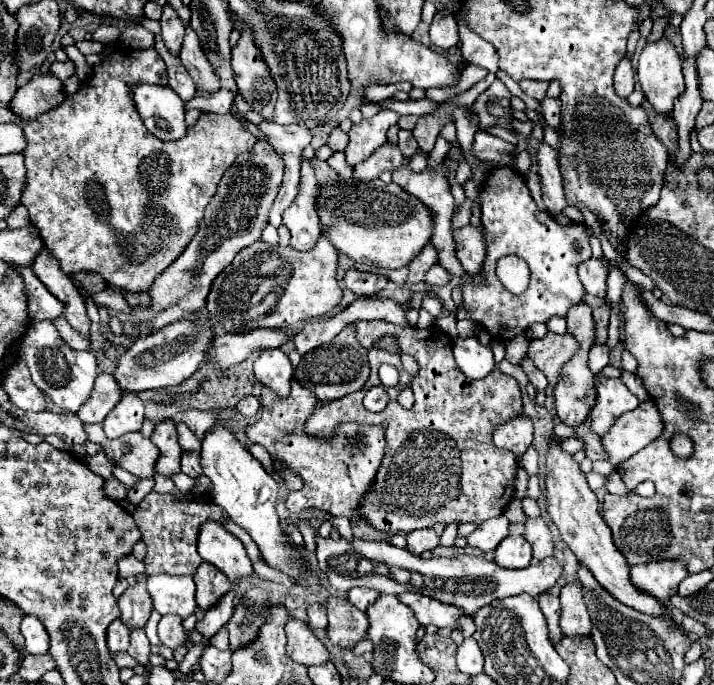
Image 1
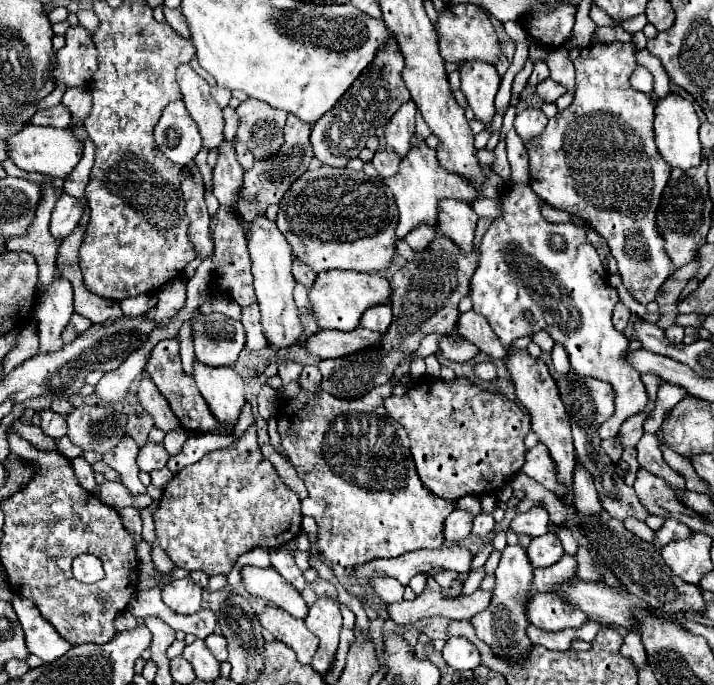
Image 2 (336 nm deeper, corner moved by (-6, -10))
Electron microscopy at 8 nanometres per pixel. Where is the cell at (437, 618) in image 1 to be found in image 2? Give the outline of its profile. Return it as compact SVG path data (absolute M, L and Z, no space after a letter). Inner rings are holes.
M380 576L380 578L374 578L372 582L372 588L376 590L376 594L392 604L392 602L402 602L404 600L404 586L400 582L396 582L394 578L388 578L388 576Z

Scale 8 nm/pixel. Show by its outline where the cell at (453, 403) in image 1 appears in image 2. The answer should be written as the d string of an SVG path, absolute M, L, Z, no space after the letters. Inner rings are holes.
M424 374L414 380L406 394L390 394L384 400L384 408L394 420L398 420L406 428L412 442L410 450L422 484L434 496L444 498L446 502L454 502L468 494L496 494L512 482L512 478L516 476L516 472L520 472L524 464L524 438L530 432L530 416L508 396L482 390L468 378L454 378L446 382Z

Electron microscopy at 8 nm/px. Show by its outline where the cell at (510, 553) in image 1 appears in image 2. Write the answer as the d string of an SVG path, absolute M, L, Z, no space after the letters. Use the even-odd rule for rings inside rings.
M546 532L542 538L532 538L528 550L528 560L534 568L540 568L540 566L550 566L554 562L558 562L558 558L564 554L562 550L562 544L560 540L556 538L556 534L552 532Z

